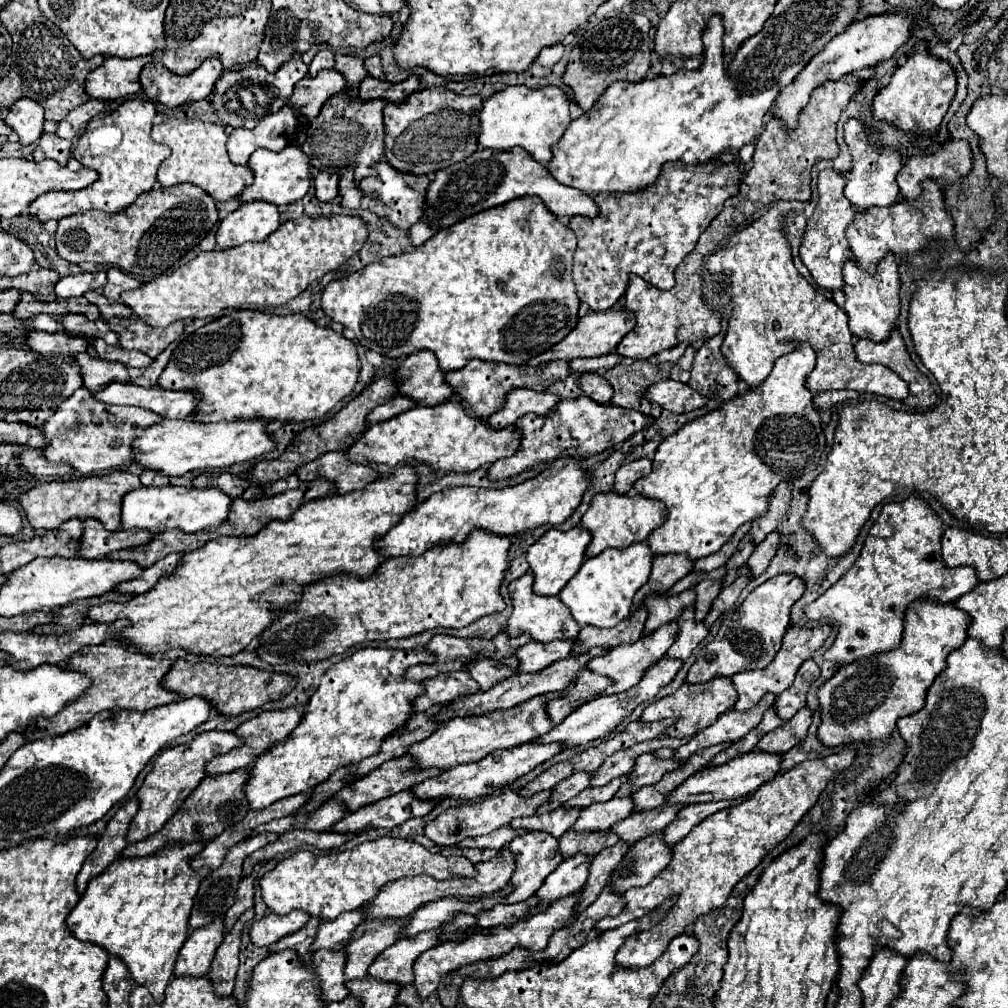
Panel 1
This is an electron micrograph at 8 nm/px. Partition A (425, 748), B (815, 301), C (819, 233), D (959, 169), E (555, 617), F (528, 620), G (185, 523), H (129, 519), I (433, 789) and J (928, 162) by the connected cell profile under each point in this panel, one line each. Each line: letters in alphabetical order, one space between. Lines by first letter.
A
B
C
D J
E F
G H
I

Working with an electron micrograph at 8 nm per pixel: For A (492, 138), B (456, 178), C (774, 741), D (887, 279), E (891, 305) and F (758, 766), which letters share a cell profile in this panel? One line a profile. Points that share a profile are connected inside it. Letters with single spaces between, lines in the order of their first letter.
A
B
C
D E
F

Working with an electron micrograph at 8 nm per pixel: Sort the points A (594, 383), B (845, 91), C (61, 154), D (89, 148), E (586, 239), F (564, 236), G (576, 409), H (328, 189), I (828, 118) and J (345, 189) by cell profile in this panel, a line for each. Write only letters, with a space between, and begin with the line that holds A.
A
B I
C
D
E
F
G
H
J

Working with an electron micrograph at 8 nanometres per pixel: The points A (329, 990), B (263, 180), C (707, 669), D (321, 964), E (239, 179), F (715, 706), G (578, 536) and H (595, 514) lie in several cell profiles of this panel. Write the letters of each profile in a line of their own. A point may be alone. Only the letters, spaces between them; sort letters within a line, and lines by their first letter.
A D
B
C
E
F
G
H

